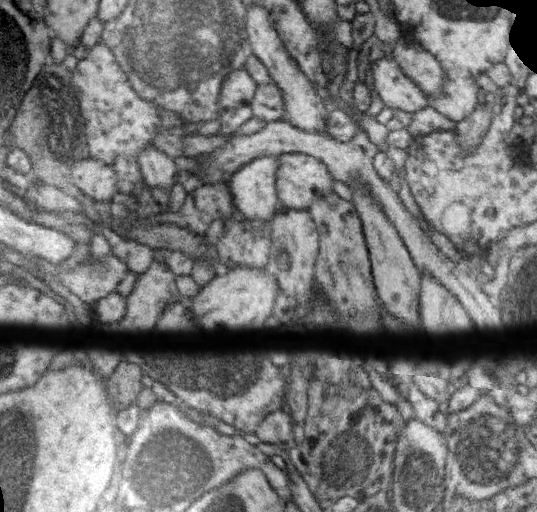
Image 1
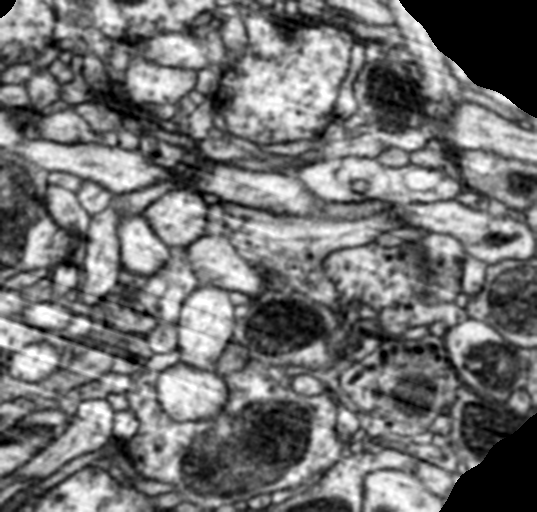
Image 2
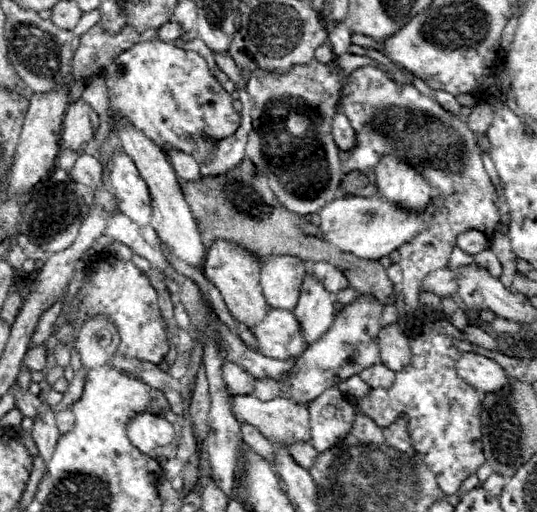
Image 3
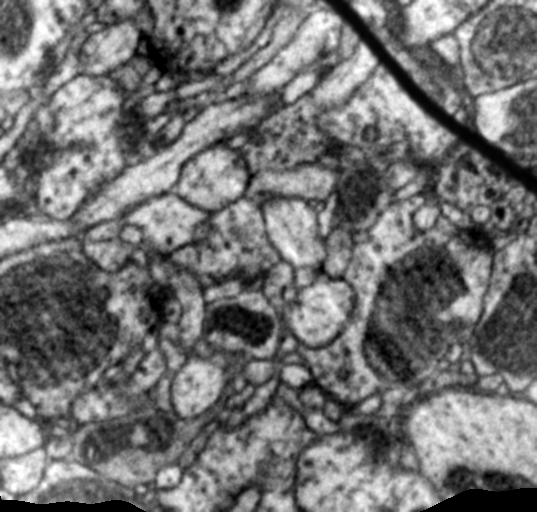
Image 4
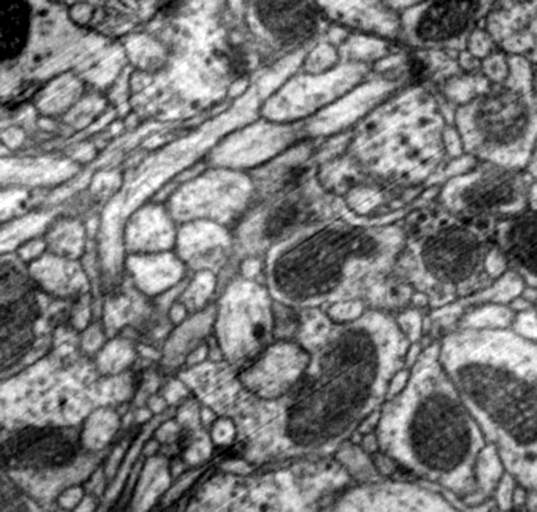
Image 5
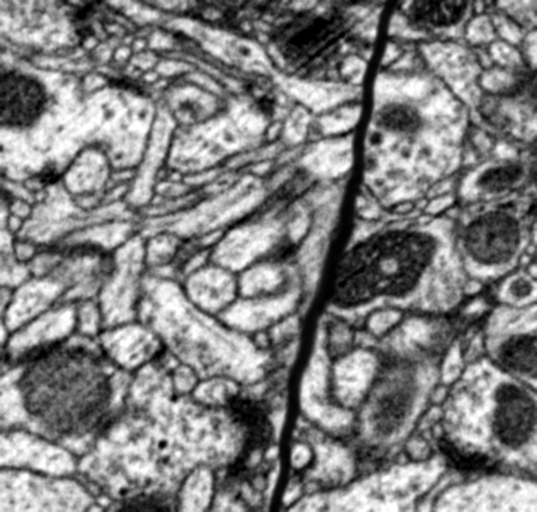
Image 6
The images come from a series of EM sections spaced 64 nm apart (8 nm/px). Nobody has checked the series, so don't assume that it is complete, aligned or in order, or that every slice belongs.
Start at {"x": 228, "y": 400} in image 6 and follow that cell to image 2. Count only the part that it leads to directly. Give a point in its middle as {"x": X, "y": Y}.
{"x": 56, "y": 315}

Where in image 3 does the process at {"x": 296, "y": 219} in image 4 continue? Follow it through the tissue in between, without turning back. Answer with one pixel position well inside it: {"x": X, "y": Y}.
{"x": 372, "y": 226}

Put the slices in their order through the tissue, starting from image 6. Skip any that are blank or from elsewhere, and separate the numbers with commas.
6, 3, 5, 1, 2, 4

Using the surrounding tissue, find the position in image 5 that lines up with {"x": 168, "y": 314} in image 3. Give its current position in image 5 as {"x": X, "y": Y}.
{"x": 175, "y": 126}

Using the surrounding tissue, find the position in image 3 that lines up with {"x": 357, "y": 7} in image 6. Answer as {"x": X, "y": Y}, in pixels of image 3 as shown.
{"x": 23, "y": 160}

